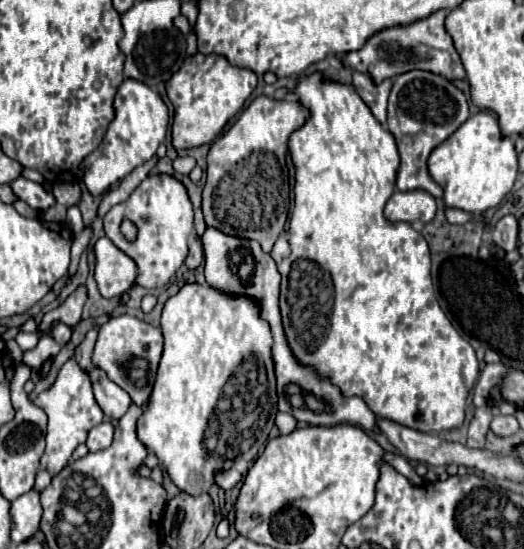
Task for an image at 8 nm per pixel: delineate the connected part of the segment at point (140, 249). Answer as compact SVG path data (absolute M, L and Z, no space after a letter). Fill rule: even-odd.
M159 173L147 175L141 185L129 195L127 201L115 205L103 217L105 235L137 263L137 281L147 289L163 289L175 271L183 265L187 257L187 241L193 233L193 205L189 201L187 189L173 175ZM123 219L129 219L137 227L137 239L127 241L121 233Z

